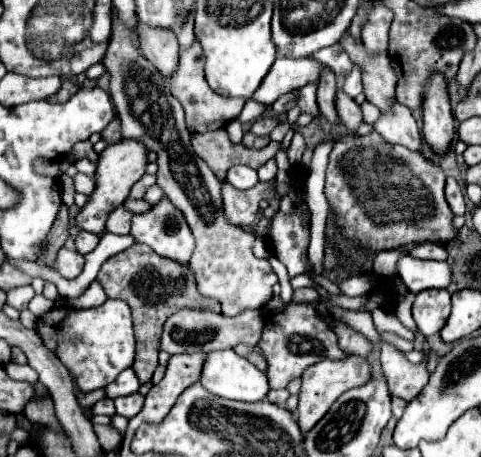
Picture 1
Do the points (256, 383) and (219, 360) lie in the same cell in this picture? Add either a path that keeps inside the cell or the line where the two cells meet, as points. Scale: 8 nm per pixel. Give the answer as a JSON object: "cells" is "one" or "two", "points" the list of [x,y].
{"cells":"one","points":[[233,379]]}

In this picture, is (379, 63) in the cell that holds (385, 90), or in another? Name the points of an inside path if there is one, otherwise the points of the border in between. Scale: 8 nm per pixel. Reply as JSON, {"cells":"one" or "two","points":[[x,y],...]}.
{"cells":"one","points":[[387,84]]}

